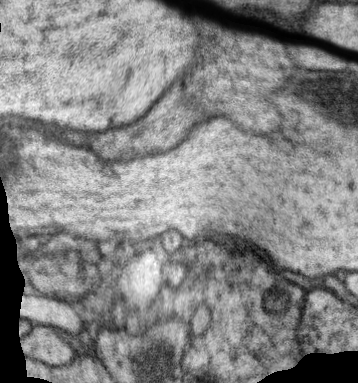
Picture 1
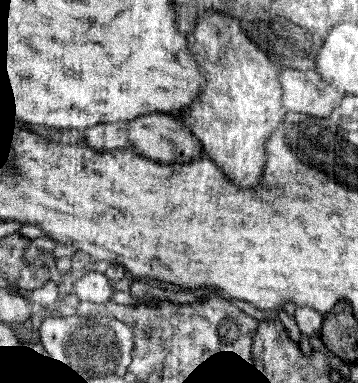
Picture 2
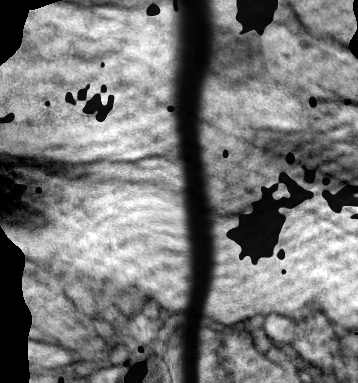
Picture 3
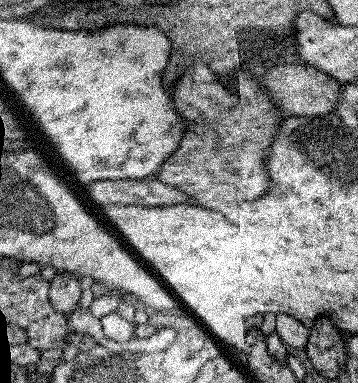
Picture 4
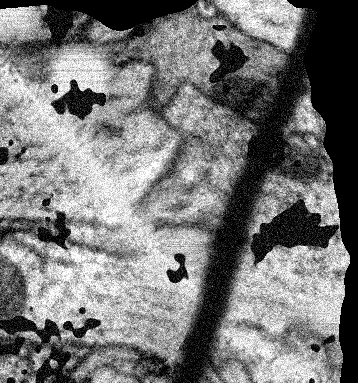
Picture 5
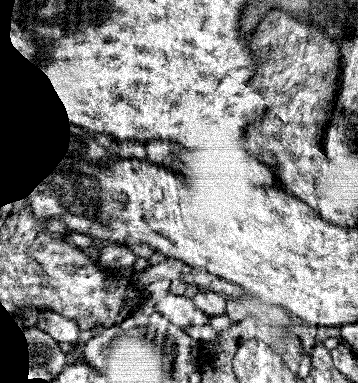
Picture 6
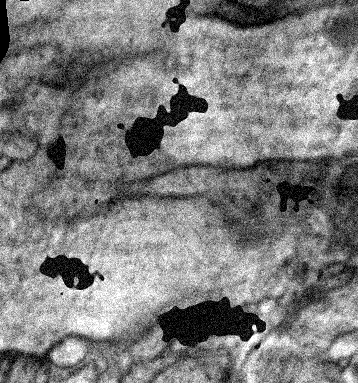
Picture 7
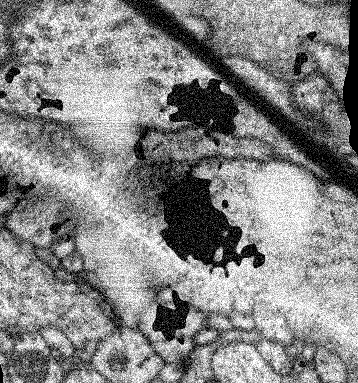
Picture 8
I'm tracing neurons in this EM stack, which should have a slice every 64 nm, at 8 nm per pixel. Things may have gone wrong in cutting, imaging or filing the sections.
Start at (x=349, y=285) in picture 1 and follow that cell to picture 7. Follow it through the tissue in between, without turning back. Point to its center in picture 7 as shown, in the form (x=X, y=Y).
(x=67, y=354)

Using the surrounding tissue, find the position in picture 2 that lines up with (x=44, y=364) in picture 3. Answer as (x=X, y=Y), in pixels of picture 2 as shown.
(x=10, y=316)

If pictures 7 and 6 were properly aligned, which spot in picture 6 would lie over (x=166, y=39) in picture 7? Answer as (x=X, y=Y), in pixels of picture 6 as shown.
(x=268, y=2)

